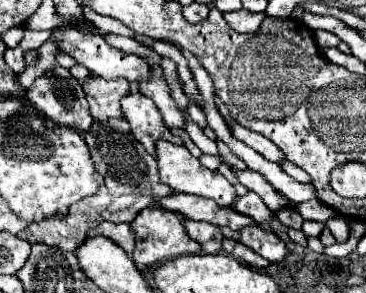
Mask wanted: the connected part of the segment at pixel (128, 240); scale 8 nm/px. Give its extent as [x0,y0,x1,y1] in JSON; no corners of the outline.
[90,222,134,256]

